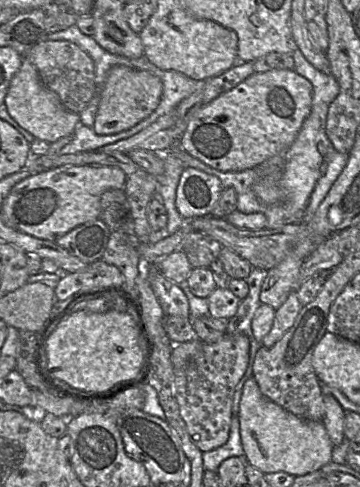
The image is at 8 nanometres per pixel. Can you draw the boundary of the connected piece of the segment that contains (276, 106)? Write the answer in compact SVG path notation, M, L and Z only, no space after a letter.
M293 69L254 73L191 116L179 148L222 172L241 172L284 154L309 115L312 85Z

